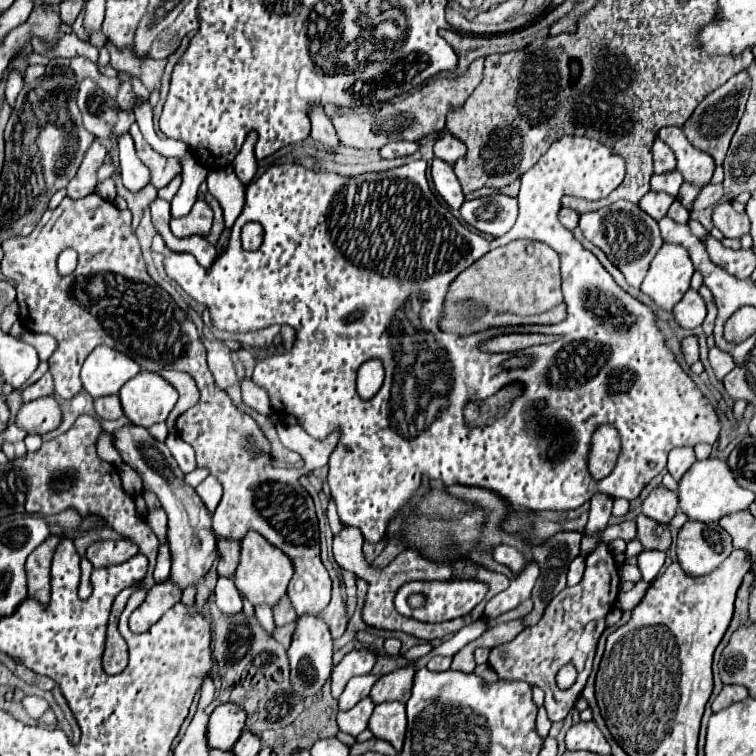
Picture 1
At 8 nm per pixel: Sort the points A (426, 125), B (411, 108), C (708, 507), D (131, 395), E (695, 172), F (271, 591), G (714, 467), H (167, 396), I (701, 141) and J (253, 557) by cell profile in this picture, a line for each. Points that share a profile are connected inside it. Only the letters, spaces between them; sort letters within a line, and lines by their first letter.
A B
C G
D H
E
F J
I

